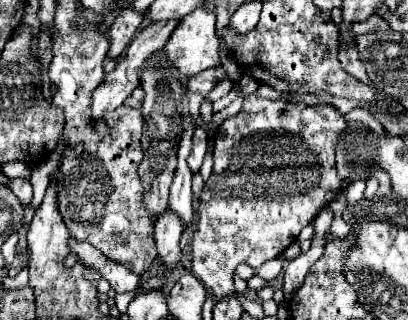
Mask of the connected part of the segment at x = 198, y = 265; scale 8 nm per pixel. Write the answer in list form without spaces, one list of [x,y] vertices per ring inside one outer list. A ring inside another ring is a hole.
[[[252,93],[248,97],[244,97],[244,109],[236,115],[226,119],[214,135],[214,171],[210,175],[210,179],[206,181],[204,189],[202,189],[202,197],[200,197],[200,207],[198,207],[198,229],[192,237],[192,273],[204,283],[204,287],[208,291],[212,291],[218,299],[226,299],[232,297],[236,293],[233,281],[233,275],[236,265],[246,263],[250,267],[260,267],[262,263],[278,257],[302,231],[302,227],[306,227],[308,223],[312,223],[312,219],[316,217],[318,211],[322,211],[340,191],[340,179],[336,177],[336,167],[334,167],[334,147],[336,147],[336,137],[340,137],[340,133],[344,131],[344,117],[340,115],[340,111],[336,111],[330,105],[322,105],[322,107],[304,107],[298,103],[290,103],[290,101],[270,101],[270,99],[262,99],[258,97],[258,93]]]

